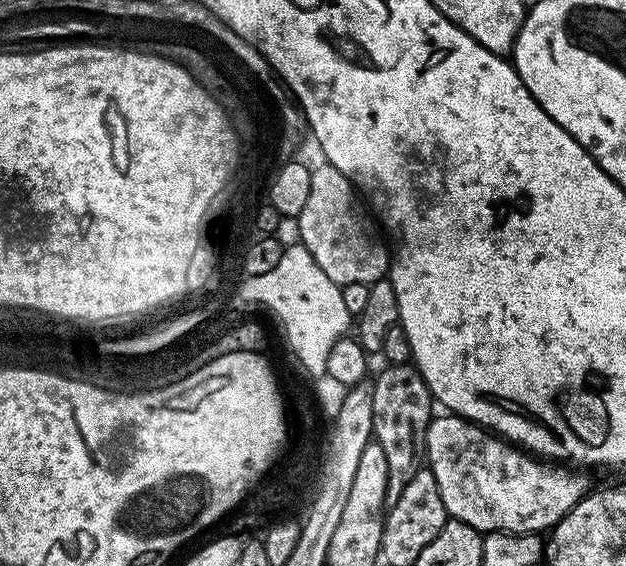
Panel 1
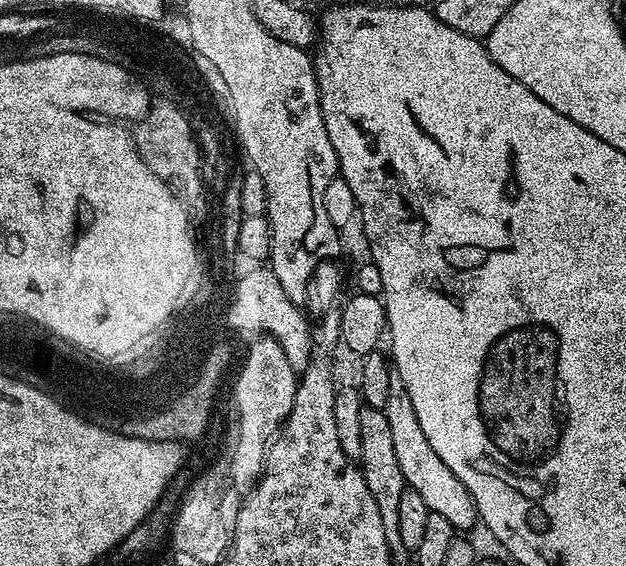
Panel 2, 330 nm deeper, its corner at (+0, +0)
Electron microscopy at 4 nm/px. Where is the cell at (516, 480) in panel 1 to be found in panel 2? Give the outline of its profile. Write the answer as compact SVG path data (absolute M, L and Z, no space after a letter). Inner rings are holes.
M393 374L390 378L390 395L383 410L386 422L390 422L390 438L394 441L398 466L402 466L405 485L418 490L428 511L442 514L453 530L477 527L476 503L470 498L466 486L462 486L462 482L458 482L455 474L444 465L442 458L434 454L430 442L426 442L426 434L422 434L422 426L418 426L418 418L410 406L410 394L406 394L406 386L398 375Z

